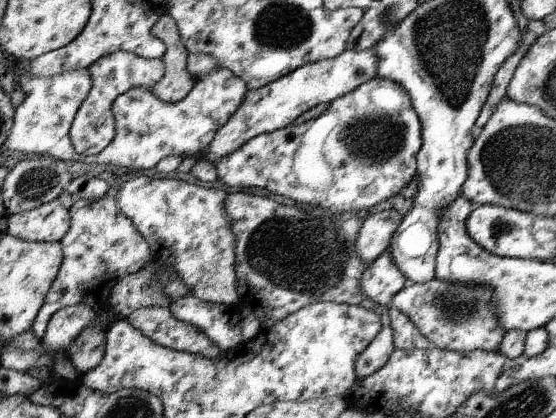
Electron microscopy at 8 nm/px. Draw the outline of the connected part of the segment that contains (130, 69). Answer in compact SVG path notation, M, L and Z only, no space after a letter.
M118 50L110 56L100 58L91 67L91 71L96 80L96 86L91 96L88 96L86 102L82 104L72 131L73 144L77 147L77 152L83 156L102 154L106 147L110 146L110 142L114 142L114 100L126 93L126 90L140 88L140 86L153 89L162 80L165 72L163 60L160 58L158 60L144 59L126 50Z

